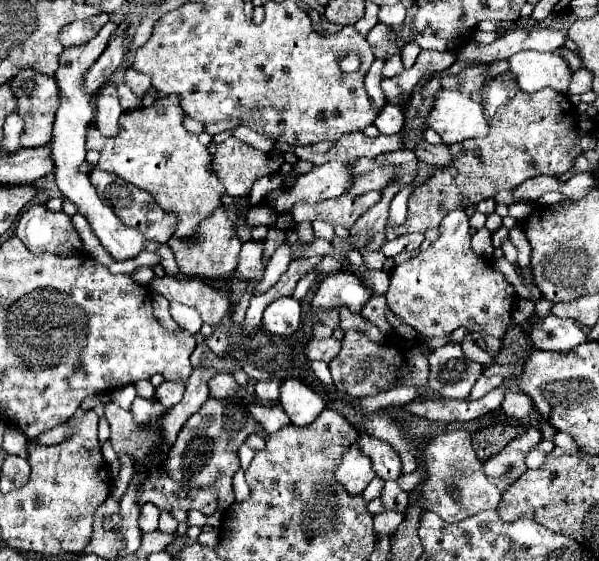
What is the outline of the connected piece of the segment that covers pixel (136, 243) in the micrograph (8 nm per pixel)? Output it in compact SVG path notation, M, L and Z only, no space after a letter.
M108 22L88 44L78 46L78 48L66 48L60 56L60 68L54 74L56 84L62 92L60 98L60 108L56 112L56 120L54 120L54 132L52 132L52 142L50 142L50 150L52 150L52 160L54 160L54 176L56 176L56 184L62 192L64 198L72 200L78 208L78 212L88 220L92 232L98 236L100 244L112 254L112 258L116 260L130 260L134 256L138 256L144 250L144 236L140 232L136 232L136 228L124 226L120 222L120 218L112 212L110 206L106 206L98 194L96 188L92 188L90 178L86 172L80 170L80 166L86 160L86 132L94 122L96 116L96 104L94 104L94 96L90 96L84 88L84 74L88 72L88 68L100 58L100 54L104 52L104 48L108 46L108 40L112 36L112 32L116 30L114 22Z

